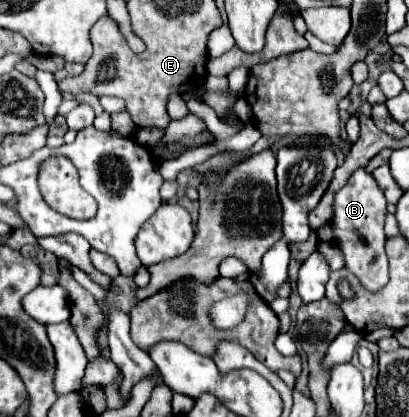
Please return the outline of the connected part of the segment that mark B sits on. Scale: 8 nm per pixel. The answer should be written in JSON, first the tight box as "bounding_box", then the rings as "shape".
{"bounding_box":[332,170,388,290],"shape":[[[356,170],[348,182],[334,196],[332,214],[332,236],[340,252],[344,254],[346,268],[356,274],[366,290],[380,290],[388,284],[388,258],[384,254],[384,218],[386,218],[386,198],[376,186],[374,178],[364,170]]]}

